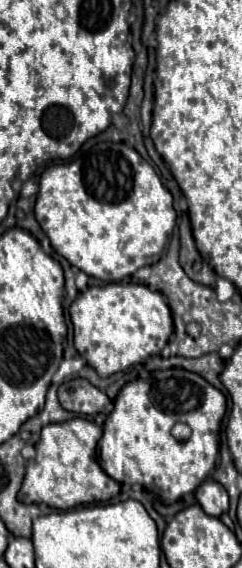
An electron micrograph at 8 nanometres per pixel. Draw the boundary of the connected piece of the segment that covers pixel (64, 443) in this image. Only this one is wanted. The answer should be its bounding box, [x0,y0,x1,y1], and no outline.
[18,417,120,509]

